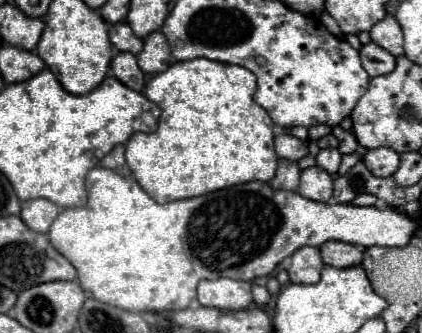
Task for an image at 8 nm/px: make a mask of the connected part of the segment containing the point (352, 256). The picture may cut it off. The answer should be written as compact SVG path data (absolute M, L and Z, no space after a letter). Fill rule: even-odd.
M327 241L319 247L323 263L331 265L331 267L337 267L337 269L361 265L364 250L361 246L343 243L343 241Z

